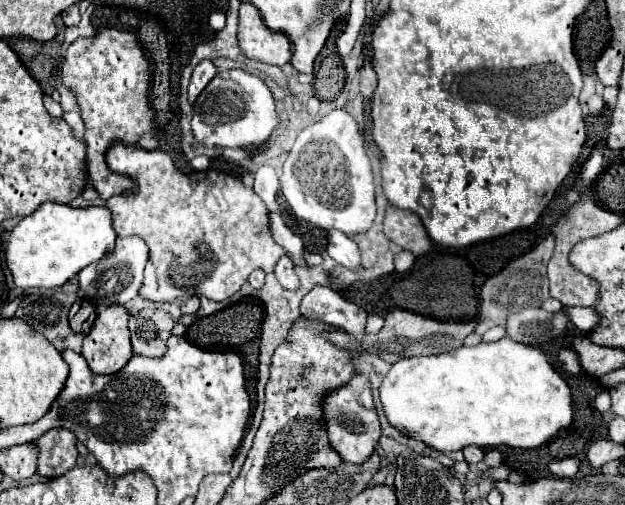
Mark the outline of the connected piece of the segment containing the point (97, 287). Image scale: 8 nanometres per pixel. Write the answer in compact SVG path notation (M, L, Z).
M117 237L117 245L109 255L99 259L97 263L91 263L89 267L83 267L83 271L79 273L79 287L85 299L89 299L89 303L93 305L117 305L131 301L143 285L143 269L147 259L149 247L141 237Z

